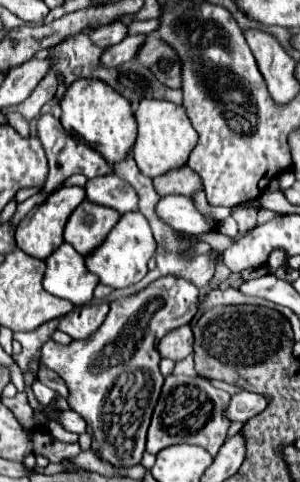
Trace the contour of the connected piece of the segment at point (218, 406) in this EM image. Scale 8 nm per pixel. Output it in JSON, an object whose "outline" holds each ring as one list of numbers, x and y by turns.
{"outline":[[169,375,165,377,165,385,157,407,151,417,151,425,147,431,147,453,157,455,161,449,175,443,189,443,207,449,213,457,223,445,229,429,229,419,225,409,229,405,231,395,215,389,209,379,203,377,185,377,185,375]]}

